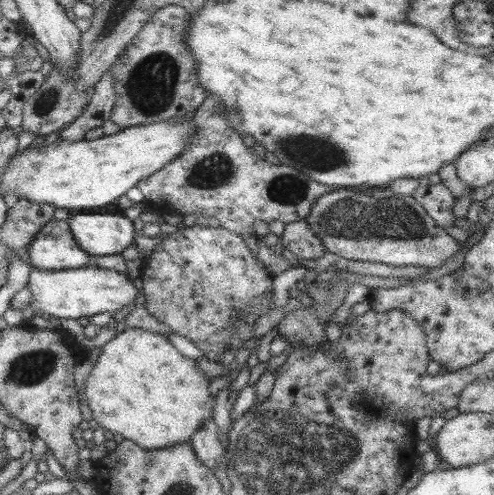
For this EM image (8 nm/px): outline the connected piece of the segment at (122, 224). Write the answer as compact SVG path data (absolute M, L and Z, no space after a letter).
M81 211L67 223L75 241L92 258L121 254L134 243L134 223L126 215Z

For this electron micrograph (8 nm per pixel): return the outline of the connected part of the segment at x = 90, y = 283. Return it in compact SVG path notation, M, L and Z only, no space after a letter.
M94 265L59 271L40 270L34 267L30 271L26 286L32 297L30 309L34 313L44 314L44 317L54 316L54 318L72 318L72 320L106 312L114 314L126 307L134 308L138 296L138 289L130 277Z

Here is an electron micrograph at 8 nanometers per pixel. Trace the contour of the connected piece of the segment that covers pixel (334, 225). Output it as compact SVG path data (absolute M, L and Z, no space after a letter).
M342 187L323 194L311 207L305 221L315 235L322 240L326 250L350 260L382 262L390 266L423 266L438 268L456 256L461 247L458 241L448 235L416 199L410 195L398 194L386 187Z

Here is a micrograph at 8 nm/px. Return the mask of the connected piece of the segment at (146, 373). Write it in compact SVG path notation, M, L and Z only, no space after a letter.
M125 328L123 331L117 332L114 338L101 346L98 359L93 364L94 367L92 371L90 371L90 374L85 377L84 386L82 386L84 396L86 396L86 404L88 404L88 408L93 412L93 419L96 420L102 428L109 430L113 434L121 434L125 439L135 442L143 449L161 449L178 443L188 442L195 433L195 430L213 416L212 410L215 406L216 398L212 399L212 395L210 395L208 391L208 386L211 383L210 379L208 379L202 371L198 371L194 359L189 359L182 355L163 334L154 333L141 328Z

